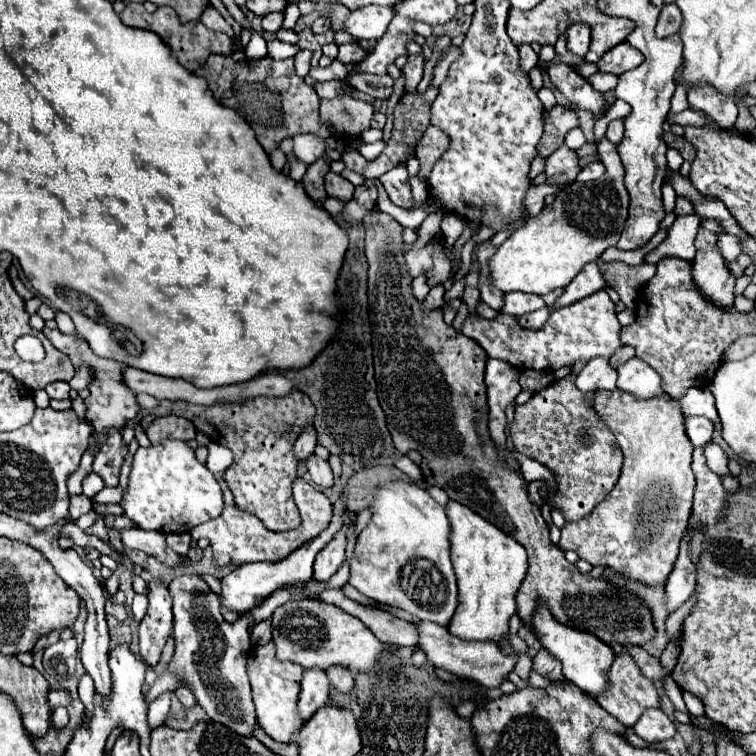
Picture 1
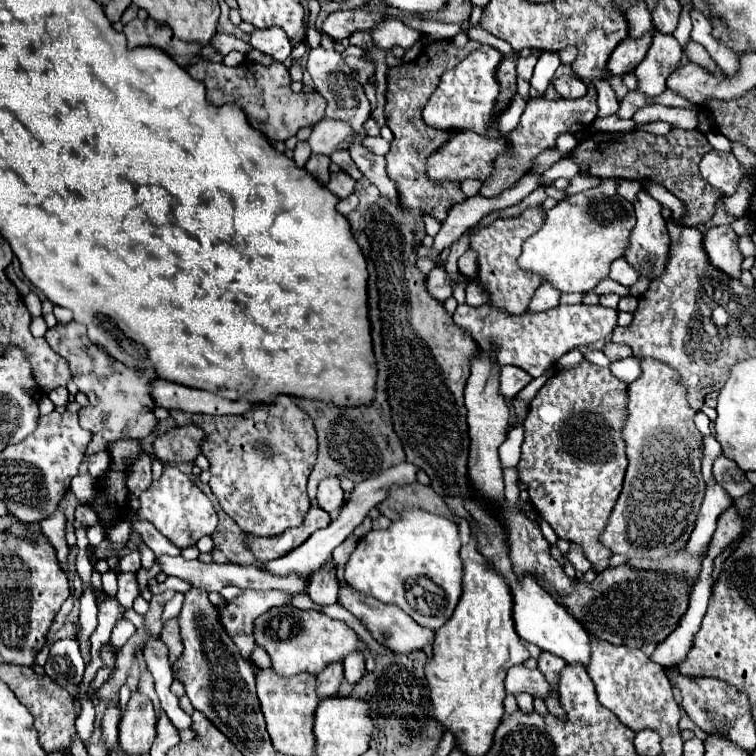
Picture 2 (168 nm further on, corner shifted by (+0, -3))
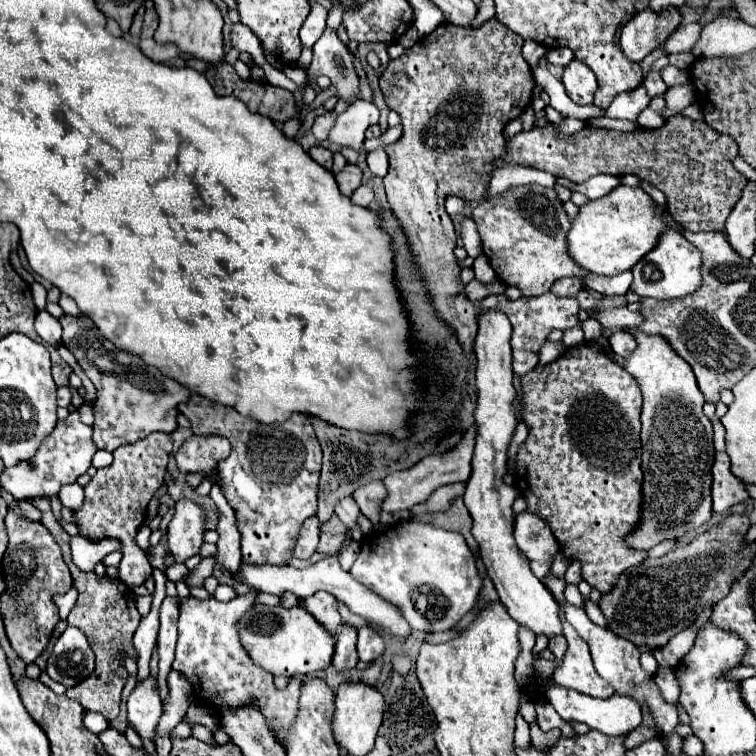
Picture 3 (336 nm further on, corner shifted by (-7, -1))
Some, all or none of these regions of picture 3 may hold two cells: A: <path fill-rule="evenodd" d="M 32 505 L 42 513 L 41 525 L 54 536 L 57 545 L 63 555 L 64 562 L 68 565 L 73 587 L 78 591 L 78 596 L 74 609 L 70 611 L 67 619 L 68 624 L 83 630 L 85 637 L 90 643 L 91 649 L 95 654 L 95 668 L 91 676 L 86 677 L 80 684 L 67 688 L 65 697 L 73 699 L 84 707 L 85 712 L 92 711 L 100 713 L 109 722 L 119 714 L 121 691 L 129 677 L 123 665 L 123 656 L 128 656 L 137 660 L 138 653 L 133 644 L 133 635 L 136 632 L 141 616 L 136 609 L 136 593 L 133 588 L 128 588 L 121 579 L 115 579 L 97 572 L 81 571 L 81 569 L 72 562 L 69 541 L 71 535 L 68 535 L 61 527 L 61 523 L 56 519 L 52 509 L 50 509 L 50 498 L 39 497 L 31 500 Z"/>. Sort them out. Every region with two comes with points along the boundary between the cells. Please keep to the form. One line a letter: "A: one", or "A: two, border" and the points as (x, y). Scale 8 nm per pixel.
A: one

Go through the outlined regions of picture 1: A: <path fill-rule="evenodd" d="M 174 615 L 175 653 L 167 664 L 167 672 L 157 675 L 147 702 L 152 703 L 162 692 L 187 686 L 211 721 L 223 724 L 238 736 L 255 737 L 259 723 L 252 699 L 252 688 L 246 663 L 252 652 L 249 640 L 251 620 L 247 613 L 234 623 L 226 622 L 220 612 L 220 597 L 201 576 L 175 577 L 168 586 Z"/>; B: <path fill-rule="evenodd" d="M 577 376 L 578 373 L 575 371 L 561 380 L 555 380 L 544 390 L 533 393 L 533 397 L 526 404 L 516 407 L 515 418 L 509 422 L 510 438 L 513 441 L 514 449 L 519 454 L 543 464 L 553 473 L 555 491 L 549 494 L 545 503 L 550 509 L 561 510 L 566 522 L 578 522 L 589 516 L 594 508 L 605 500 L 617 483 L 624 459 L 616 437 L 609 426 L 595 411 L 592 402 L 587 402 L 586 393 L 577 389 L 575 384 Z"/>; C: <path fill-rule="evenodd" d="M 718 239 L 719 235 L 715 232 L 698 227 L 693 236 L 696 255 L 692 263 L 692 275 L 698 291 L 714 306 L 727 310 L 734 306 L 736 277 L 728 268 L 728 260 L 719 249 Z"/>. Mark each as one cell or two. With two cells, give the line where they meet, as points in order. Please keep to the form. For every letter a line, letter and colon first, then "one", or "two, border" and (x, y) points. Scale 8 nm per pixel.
A: one
B: one
C: one

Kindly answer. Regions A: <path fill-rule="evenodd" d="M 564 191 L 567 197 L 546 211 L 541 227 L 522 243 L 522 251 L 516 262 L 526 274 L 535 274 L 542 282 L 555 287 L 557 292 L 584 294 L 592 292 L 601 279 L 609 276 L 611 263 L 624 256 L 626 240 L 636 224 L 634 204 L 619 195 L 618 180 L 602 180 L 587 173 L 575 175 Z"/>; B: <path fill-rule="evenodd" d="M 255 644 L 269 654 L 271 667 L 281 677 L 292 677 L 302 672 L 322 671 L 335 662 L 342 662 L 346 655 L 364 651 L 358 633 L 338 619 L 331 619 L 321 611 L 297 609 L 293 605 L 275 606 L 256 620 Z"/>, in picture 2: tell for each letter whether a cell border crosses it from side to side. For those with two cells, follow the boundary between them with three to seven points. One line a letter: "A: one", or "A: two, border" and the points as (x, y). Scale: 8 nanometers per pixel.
A: two, border (601, 179), (596, 186), (567, 196)
B: one

